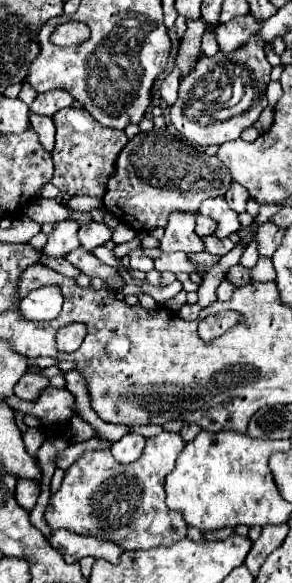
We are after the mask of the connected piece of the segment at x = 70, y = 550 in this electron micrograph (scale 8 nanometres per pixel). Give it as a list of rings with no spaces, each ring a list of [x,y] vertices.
[[[54,531],[54,537],[48,539],[52,547],[56,547],[62,557],[68,563],[74,563],[86,555],[92,555],[96,559],[106,559],[110,563],[118,563],[120,555],[124,553],[116,543],[108,543],[108,541],[100,541],[94,537],[84,537],[72,531]]]

